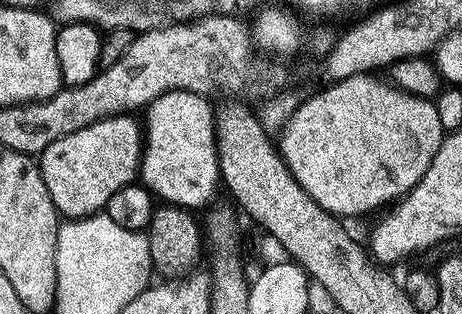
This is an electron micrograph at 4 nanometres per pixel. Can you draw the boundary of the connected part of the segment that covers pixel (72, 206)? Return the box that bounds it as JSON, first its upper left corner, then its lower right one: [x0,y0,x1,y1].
[35,122,131,222]

